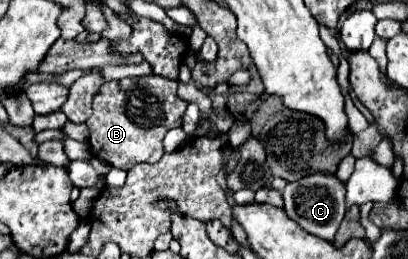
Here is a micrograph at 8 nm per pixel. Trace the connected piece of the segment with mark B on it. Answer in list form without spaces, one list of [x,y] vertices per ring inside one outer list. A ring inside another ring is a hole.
[[[158,75],[126,77],[120,81],[102,83],[94,103],[92,115],[86,121],[90,131],[92,153],[118,169],[132,169],[136,163],[158,163],[164,155],[164,135],[174,127],[182,127],[182,117],[188,103],[176,93],[178,83]]]

